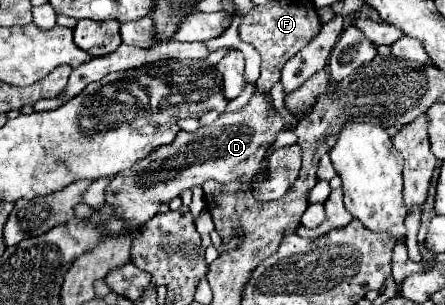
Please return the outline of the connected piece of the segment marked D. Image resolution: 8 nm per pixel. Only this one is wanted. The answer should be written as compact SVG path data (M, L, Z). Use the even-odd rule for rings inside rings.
M253 94L243 112L221 114L211 126L201 126L199 132L179 132L171 144L153 150L133 168L115 174L105 190L105 200L115 206L125 220L143 226L159 212L161 204L171 202L183 190L203 186L207 180L243 180L253 186L255 198L262 197L259 191L261 182L255 178L255 172L259 170L265 150L275 142L275 134L281 128L285 128L283 118L277 112L267 116L267 100L261 94Z

